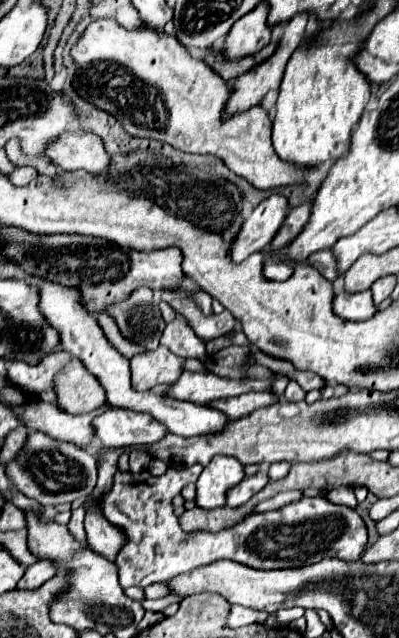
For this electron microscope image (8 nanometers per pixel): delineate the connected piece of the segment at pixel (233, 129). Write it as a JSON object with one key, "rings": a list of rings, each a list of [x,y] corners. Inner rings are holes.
{"rings":[[[102,18],[88,24],[78,44],[70,50],[70,56],[76,64],[76,76],[72,80],[72,86],[78,96],[88,100],[94,108],[100,108],[114,116],[130,136],[160,140],[188,154],[216,156],[234,174],[246,178],[252,186],[262,190],[302,180],[302,168],[280,160],[274,152],[270,140],[272,122],[262,106],[252,108],[250,112],[242,112],[242,116],[234,116],[234,120],[220,120],[222,104],[226,104],[230,88],[212,68],[208,68],[202,60],[194,58],[186,48],[182,48],[174,34],[156,32],[146,24],[140,30],[126,30],[116,20]]]}

